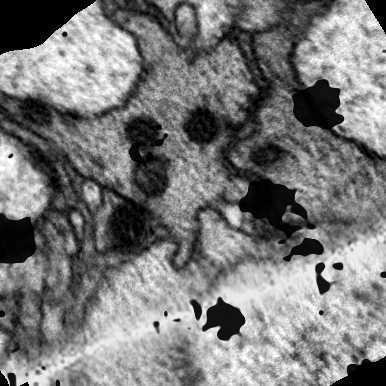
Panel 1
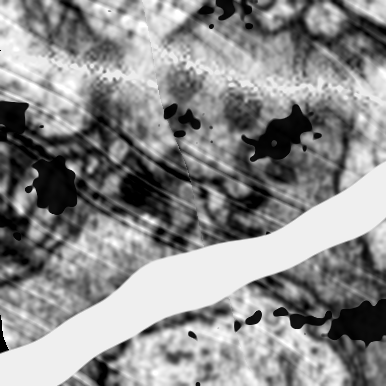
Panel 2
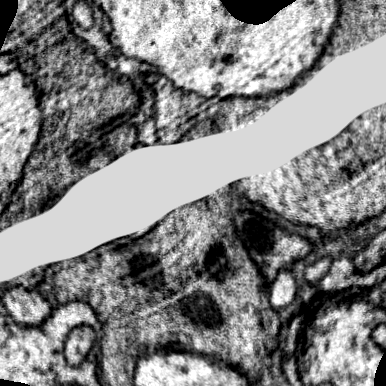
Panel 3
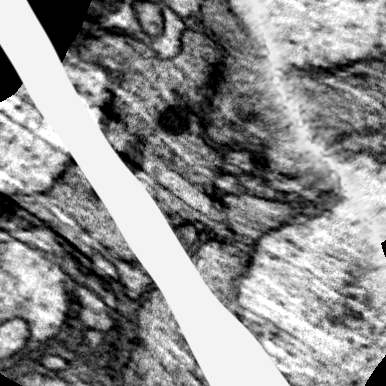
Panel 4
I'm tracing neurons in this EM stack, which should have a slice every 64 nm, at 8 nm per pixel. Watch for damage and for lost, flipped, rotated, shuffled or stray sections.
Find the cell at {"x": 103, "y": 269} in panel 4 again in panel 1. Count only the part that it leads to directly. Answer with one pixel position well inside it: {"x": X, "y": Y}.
{"x": 92, "y": 193}

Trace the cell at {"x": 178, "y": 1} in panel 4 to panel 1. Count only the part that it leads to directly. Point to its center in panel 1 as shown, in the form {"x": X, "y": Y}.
{"x": 262, "y": 12}

